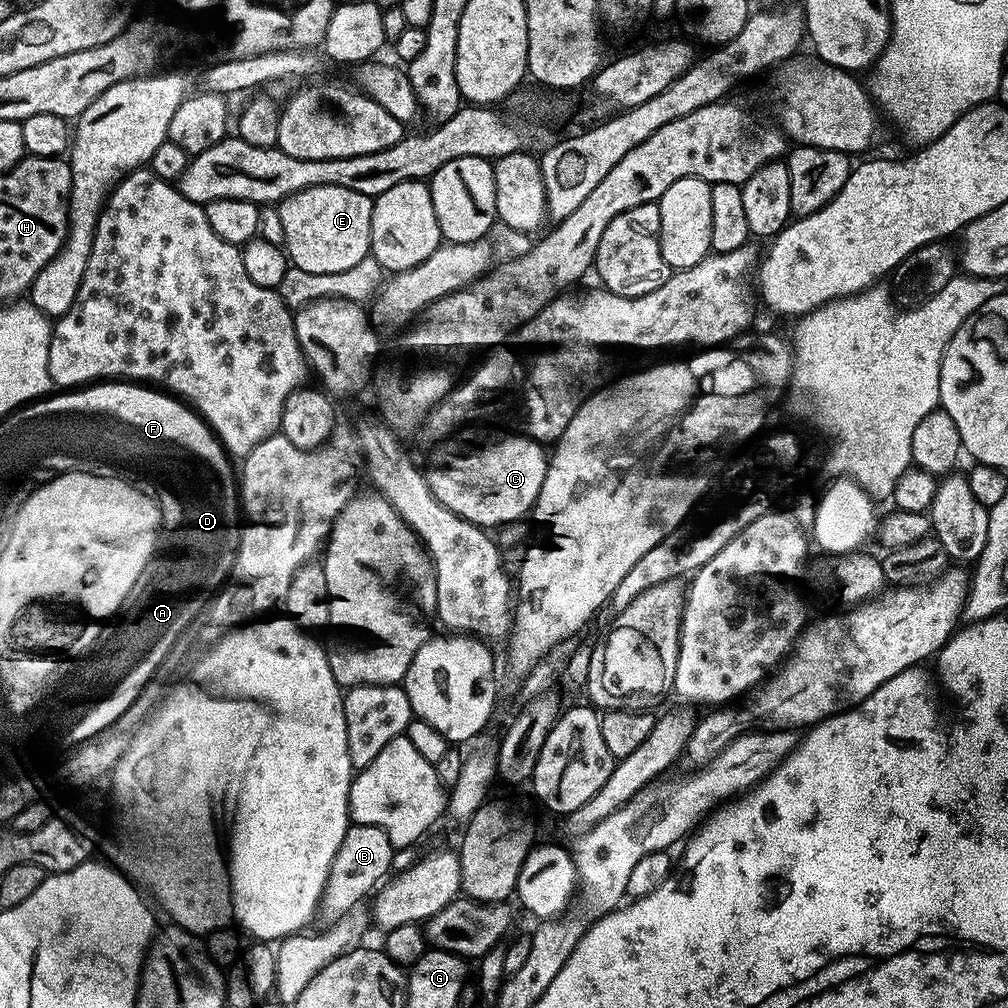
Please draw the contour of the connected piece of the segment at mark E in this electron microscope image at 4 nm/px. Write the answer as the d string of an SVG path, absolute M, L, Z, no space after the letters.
M312 186L281 200L278 209L285 231L284 246L289 261L297 268L310 270L310 274L338 274L358 266L362 258L370 255L372 246L372 201L373 197L358 194L358 190L346 190L346 186Z

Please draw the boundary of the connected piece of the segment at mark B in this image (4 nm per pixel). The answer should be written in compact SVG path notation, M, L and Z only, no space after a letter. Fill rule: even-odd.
M353 823L348 829L346 838L342 838L342 846L330 866L330 874L326 878L324 892L320 896L318 909L318 920L322 922L320 924L327 926L338 922L338 918L342 918L342 914L346 914L351 908L361 907L366 901L364 899L369 895L368 900L381 887L391 868L394 868L394 849L390 838L386 838L386 830L378 826Z

